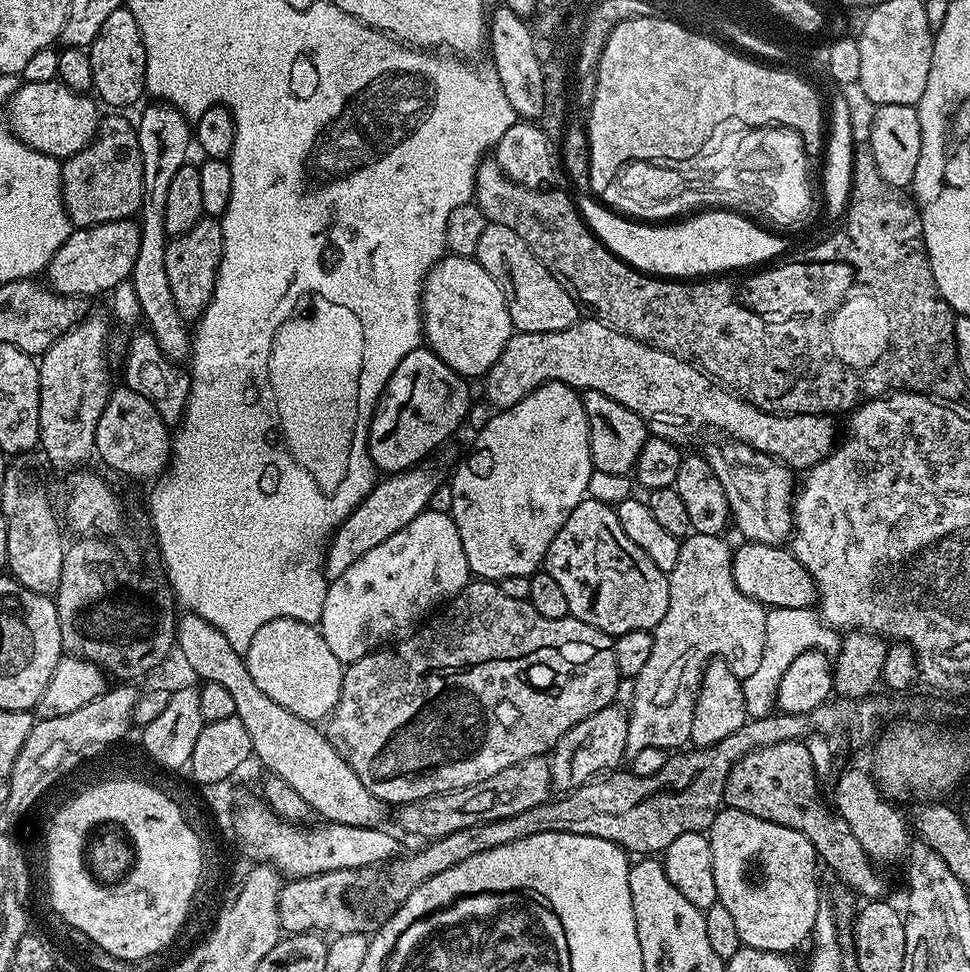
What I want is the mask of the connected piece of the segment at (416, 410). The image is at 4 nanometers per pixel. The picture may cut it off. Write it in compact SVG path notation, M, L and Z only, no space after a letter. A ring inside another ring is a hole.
M421 346L410 350L398 362L398 370L390 374L368 427L368 453L377 469L391 474L427 461L424 459L443 440L450 439L460 423L465 423L470 409L468 384L465 377L446 366L431 348Z

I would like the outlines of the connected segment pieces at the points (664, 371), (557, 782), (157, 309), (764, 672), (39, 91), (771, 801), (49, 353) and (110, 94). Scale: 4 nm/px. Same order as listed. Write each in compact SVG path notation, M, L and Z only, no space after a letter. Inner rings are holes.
M581 318L566 330L516 332L506 342L506 350L502 350L498 362L490 366L482 383L484 392L488 395L487 403L493 409L499 410L514 406L514 402L526 398L526 394L530 394L538 386L549 384L552 380L584 392L601 392L606 394L606 398L614 398L614 402L622 402L622 406L634 410L634 414L638 414L638 418L644 420L651 435L684 442L687 436L696 436L703 428L721 428L725 437L735 440L738 444L751 444L754 450L773 456L793 470L813 468L815 464L825 460L838 443L838 432L836 436L831 415L782 416L775 412L763 412L743 396L713 380L708 373L701 372L695 363L679 360L674 354L638 342L595 318Z
M613 702L598 710L598 714L582 718L578 726L570 726L570 730L566 730L562 738L558 738L558 742L547 757L552 787L557 793L573 792L575 788L581 788L583 784L619 769L623 765L620 764L623 760L625 763L628 752L626 746L628 708L624 706L619 708L618 705L619 703Z
M152 102L138 119L136 133L142 150L142 202L138 213L138 258L134 258L130 282L134 286L139 315L148 322L147 329L157 340L162 354L171 362L183 362L192 355L193 337L178 306L174 306L174 296L170 294L170 282L166 278L166 246L169 242L166 197L170 194L170 178L174 178L174 174L178 174L178 170L182 170L182 166L190 160L190 121L171 104Z
M802 607L769 609L761 665L750 674L749 678L741 681L749 717L764 717L773 713L778 685L782 682L787 667L797 656L811 648L818 648L821 652L827 653L830 658L834 658L840 651L841 642L841 633L825 623L819 611L815 609Z
M58 78L51 79L21 83L7 101L7 115L10 117L12 131L23 144L29 144L34 150L63 162L69 156L78 154L96 137L102 112L96 109L97 101L91 95L70 90L70 86Z
M787 740L774 746L762 746L738 760L728 775L724 802L727 807L754 814L754 818L798 830L816 847L817 857L823 863L824 860L828 863L829 870L840 878L839 883L843 887L857 897L883 897L885 893L884 880L879 872L881 869L868 857L866 850L862 850L858 838L850 834L841 816L829 805L829 809L824 805L818 785L806 744L799 740Z
M85 315L39 357L40 442L56 468L79 469L96 451L98 418L106 410L108 384L108 324L100 316Z
M127 6L114 10L114 14L106 18L102 30L98 30L98 38L94 38L88 48L88 57L94 70L92 86L95 95L112 107L109 109L128 110L124 108L138 103L140 95L145 95L146 46L142 42L142 30L138 22L134 22L134 14Z

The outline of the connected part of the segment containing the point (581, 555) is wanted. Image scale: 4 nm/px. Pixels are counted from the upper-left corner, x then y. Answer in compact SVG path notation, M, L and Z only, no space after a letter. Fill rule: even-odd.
M584 499L570 518L566 518L562 530L554 534L554 542L550 542L550 550L544 555L543 567L566 593L566 606L571 616L602 630L607 636L615 638L630 630L655 630L658 622L662 622L662 614L666 614L666 573L658 570L658 566L654 566L654 562L650 562L650 558L646 558L630 538L626 538L626 530L622 530L616 509L611 504Z

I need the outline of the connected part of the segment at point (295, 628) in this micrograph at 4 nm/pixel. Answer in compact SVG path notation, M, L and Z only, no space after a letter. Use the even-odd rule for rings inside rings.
M274 618L274 622L258 626L254 638L250 638L250 646L243 653L243 658L250 670L250 678L254 678L254 686L258 686L258 690L262 690L266 698L274 698L278 706L286 706L290 714L298 714L298 718L313 722L323 721L332 715L342 690L345 665L338 658L334 658L317 625L298 622L294 618Z

